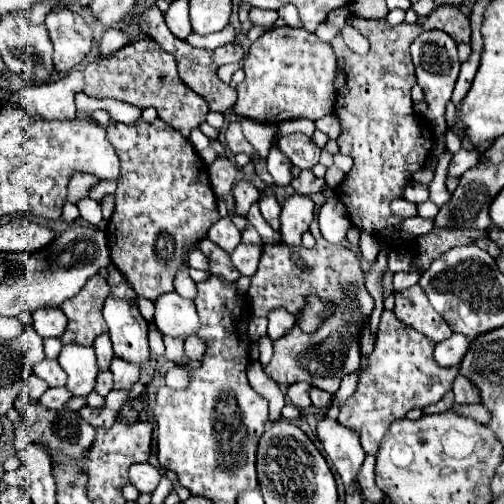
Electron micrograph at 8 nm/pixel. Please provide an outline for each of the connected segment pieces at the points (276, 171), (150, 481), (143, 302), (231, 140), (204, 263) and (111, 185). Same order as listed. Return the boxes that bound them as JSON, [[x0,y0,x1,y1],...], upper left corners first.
[[267,146,293,186],[129,462,159,494],[136,297,155,323],[225,122,255,158],[189,252,209,272],[89,180,117,202]]

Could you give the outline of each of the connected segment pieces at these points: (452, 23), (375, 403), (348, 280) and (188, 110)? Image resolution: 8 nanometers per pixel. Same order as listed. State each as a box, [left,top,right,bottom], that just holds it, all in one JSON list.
[[331,6,469,249],[339,310,457,454],[249,220,375,394],[83,39,209,138]]

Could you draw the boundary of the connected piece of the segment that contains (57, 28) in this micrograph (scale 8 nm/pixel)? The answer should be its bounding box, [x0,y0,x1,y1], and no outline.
[45,6,93,72]

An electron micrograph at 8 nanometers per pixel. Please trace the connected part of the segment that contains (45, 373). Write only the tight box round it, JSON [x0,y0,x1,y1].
[33,358,67,386]

